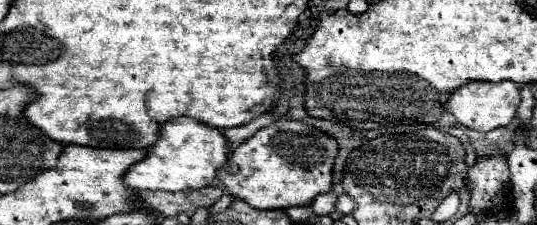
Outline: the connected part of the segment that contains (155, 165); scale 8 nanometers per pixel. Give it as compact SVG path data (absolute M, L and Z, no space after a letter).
M175 117L159 129L155 145L143 161L137 161L123 175L123 183L133 189L161 189L161 191L183 191L201 189L215 185L217 169L227 167L227 143L219 129L203 125L189 117Z

